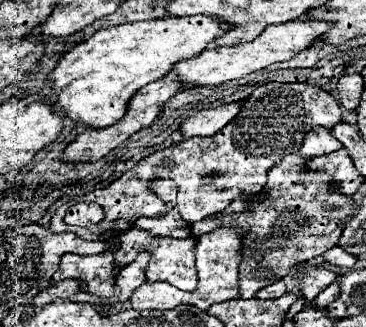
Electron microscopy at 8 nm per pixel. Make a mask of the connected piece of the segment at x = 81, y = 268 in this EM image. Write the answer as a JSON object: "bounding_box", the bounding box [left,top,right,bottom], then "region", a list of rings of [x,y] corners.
{"bounding_box":[53,244,115,296],"region":[[[113,244],[97,256],[77,256],[77,254],[65,254],[61,258],[59,270],[53,274],[53,282],[61,280],[79,280],[81,290],[95,296],[113,296],[115,286],[115,266],[113,266]]]}

